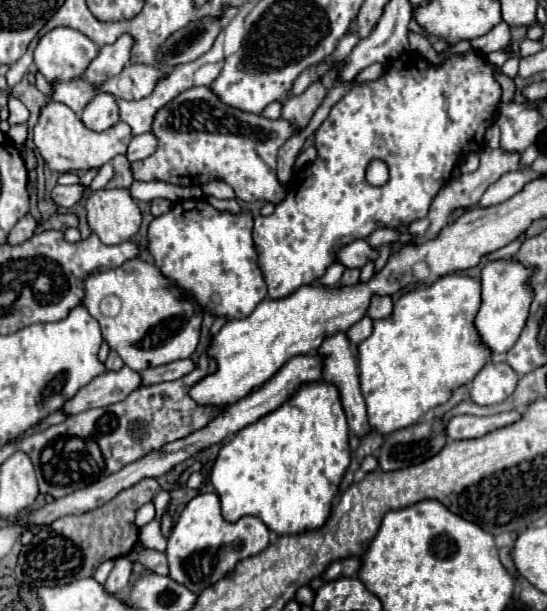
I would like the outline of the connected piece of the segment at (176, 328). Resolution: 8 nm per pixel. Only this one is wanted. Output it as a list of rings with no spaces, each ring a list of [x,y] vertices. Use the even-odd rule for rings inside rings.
[[[134,257],[116,269],[90,275],[84,283],[82,305],[102,325],[102,337],[108,347],[114,349],[122,357],[124,365],[134,371],[188,359],[196,351],[200,339],[202,309],[192,299],[182,297],[174,283],[166,283],[166,277],[158,271],[158,267],[154,267],[150,259]],[[108,295],[116,295],[122,303],[116,317],[106,317],[100,311],[100,301]]]

